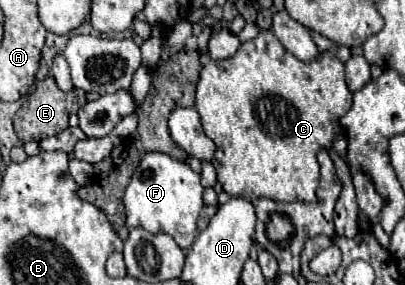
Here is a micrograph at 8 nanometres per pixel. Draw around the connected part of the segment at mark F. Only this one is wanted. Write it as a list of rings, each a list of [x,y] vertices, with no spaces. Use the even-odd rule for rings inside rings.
[[[147,153],[125,189],[123,203],[129,229],[143,227],[149,233],[169,233],[181,249],[189,249],[195,241],[197,219],[203,207],[201,177],[187,163],[171,159],[165,153]]]

